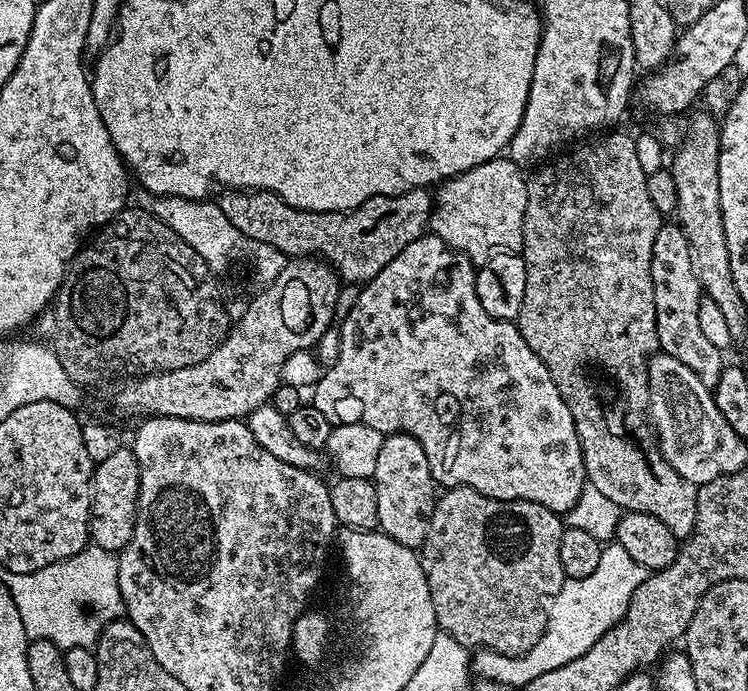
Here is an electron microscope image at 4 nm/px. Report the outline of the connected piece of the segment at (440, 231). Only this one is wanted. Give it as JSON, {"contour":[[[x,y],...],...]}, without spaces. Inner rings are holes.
{"contour":[[[509,158],[487,160],[474,166],[469,172],[443,181],[436,196],[436,209],[430,212],[430,228],[435,236],[442,238],[448,247],[466,254],[473,265],[486,263],[499,252],[519,253],[524,247],[524,215],[528,201],[528,180],[525,169]],[[516,190],[516,202],[508,202],[510,192]],[[490,204],[490,216],[486,206]],[[466,206],[478,206],[474,214],[464,218]]]}

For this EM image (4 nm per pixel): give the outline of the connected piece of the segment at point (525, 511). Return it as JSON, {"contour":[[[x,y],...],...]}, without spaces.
{"contour":[[[472,488],[447,489],[437,499],[436,509],[433,510],[432,517],[428,519],[424,546],[418,552],[420,565],[426,574],[426,582],[430,586],[430,598],[434,606],[439,631],[450,634],[450,638],[454,638],[462,647],[469,650],[497,652],[506,658],[523,658],[527,656],[538,642],[538,638],[542,638],[544,627],[548,621],[548,608],[552,604],[552,599],[560,592],[560,587],[564,585],[566,579],[562,570],[562,558],[558,554],[558,546],[564,530],[565,525],[562,523],[561,517],[541,504],[535,504],[529,500],[490,498],[482,495],[481,492],[475,492]]]}

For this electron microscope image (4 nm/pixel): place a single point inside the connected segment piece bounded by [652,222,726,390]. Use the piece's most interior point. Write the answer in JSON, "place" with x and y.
{"place":[677,290]}

